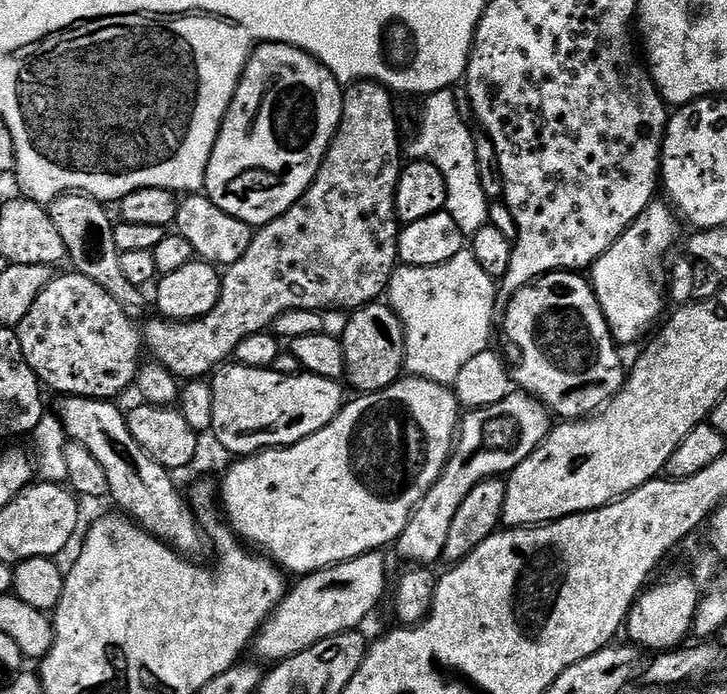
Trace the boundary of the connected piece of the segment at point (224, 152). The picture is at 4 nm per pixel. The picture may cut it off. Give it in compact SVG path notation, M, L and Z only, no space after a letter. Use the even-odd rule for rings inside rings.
M262 44L253 51L244 67L240 85L220 127L214 150L204 175L203 191L208 199L249 226L263 226L286 214L314 182L328 153L332 136L342 118L344 92L339 80L323 68L309 52L289 44Z

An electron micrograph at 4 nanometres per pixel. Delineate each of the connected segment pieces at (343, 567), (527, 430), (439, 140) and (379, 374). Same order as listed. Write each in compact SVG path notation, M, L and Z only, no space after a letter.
M380 550L367 552L353 560L331 564L320 572L299 577L296 585L285 591L284 599L254 637L254 649L261 656L259 659L279 662L334 634L359 629L360 623L384 596L384 555Z
M513 390L502 402L494 402L494 406L465 411L458 425L458 439L440 476L416 504L394 551L409 560L409 565L435 565L435 560L443 557L450 522L469 490L483 480L512 473L546 439L550 431L548 420L550 413L543 403L520 390Z
M445 90L423 97L424 109L420 112L420 125L416 128L416 137L406 144L406 152L407 155L409 152L412 160L427 160L442 174L448 191L447 215L452 216L461 232L471 234L489 223L490 200L484 196L479 182L474 132L468 129L467 122L460 117L454 93L455 91Z
M373 302L351 313L344 328L344 375L357 393L381 392L398 379L405 371L404 328L396 313L384 302Z

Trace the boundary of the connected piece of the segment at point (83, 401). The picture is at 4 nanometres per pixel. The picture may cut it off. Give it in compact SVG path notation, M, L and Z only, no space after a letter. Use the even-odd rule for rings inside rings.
M61 395L54 407L54 413L60 420L67 439L73 444L86 446L98 466L106 470L108 496L117 504L121 513L135 520L141 528L163 540L175 552L185 558L200 558L206 548L206 533L196 518L195 511L187 499L180 497L176 484L172 481L173 473L154 462L134 442L130 434L127 415L119 412L111 400L95 400L85 396Z

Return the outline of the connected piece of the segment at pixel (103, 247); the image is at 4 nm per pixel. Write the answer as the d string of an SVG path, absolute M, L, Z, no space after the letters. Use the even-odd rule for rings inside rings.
M65 192L63 196L56 197L51 204L47 205L48 217L54 222L54 230L62 234L64 251L67 259L77 273L90 282L98 282L98 286L109 290L122 290L129 287L126 278L120 269L120 251L112 237L114 220L108 217L108 212L103 203L85 196L82 192Z

